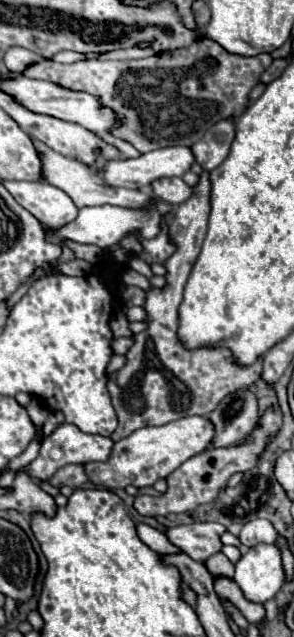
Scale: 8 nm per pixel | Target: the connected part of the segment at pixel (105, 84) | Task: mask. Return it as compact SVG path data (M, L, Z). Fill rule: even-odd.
M199 37L189 49L177 49L173 53L159 53L145 59L133 61L77 61L73 65L55 63L51 59L43 59L23 71L25 77L53 81L61 87L73 91L87 91L97 95L107 107L113 107L121 115L121 125L111 133L119 139L129 141L139 153L173 147L173 145L195 145L217 121L235 119L249 107L249 93L259 83L261 73L271 65L271 55L261 53L255 57L233 55L225 51L217 41L209 37Z

